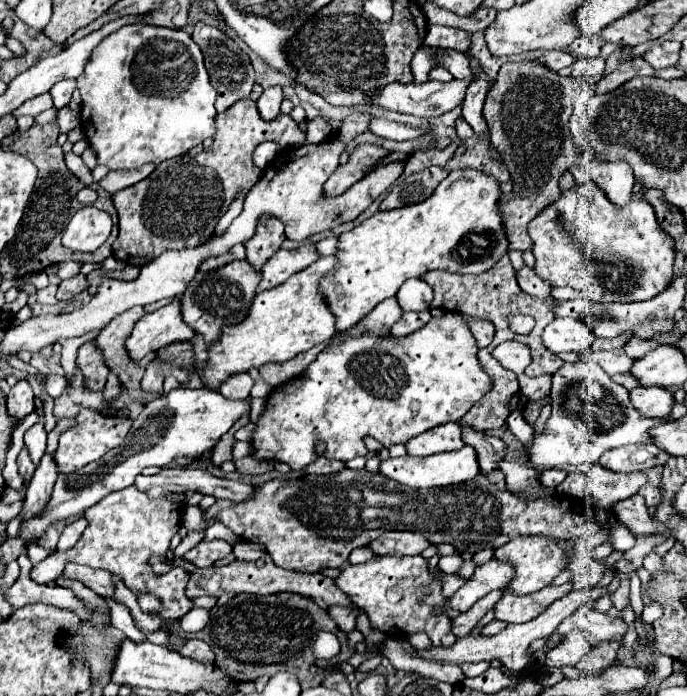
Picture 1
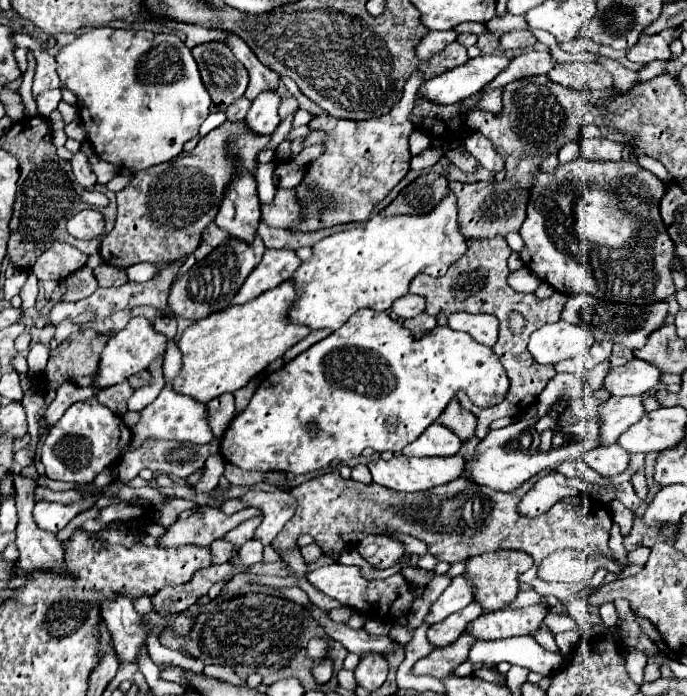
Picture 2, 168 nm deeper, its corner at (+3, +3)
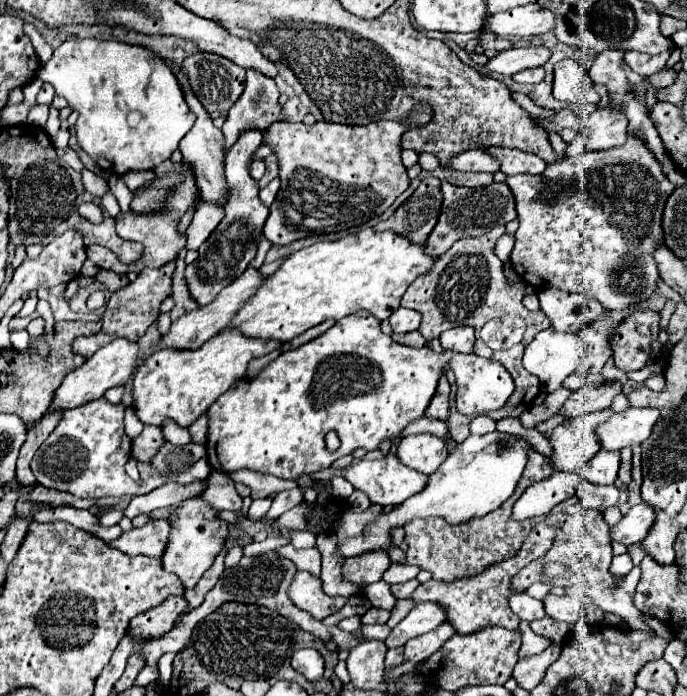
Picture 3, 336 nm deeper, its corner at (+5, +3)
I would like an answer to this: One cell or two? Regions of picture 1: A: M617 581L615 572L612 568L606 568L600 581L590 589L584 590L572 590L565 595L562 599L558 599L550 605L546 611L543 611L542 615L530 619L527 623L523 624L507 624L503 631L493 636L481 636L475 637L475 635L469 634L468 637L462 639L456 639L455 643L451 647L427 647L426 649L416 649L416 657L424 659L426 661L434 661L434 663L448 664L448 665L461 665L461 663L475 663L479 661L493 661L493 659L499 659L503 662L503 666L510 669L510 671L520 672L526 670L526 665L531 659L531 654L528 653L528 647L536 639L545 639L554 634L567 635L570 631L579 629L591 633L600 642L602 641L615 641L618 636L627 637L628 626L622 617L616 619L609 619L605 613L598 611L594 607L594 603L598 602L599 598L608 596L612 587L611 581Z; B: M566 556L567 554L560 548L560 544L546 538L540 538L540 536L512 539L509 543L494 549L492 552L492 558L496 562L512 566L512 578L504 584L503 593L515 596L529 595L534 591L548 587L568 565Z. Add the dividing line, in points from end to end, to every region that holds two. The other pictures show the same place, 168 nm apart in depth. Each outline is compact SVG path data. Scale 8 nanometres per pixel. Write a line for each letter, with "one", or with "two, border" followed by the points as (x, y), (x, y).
A: two, border (593, 605), (580, 606), (556, 627), (556, 631)
B: one

